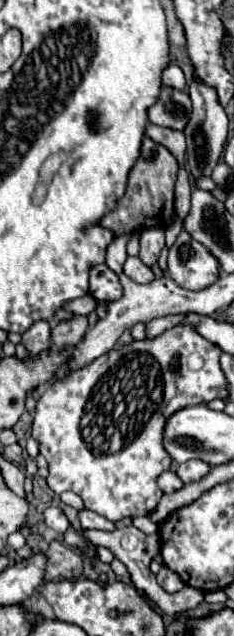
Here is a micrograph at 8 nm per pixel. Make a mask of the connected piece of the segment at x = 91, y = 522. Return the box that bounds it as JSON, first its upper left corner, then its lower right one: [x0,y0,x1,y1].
[80,510,116,530]

